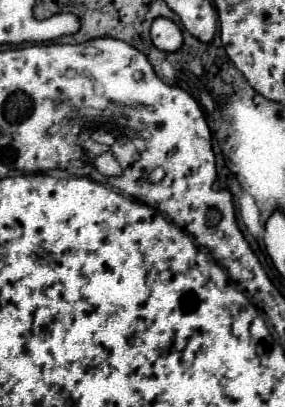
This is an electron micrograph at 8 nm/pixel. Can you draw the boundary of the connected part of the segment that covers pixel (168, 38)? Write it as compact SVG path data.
M156 18L152 24L152 42L162 52L176 52L182 46L182 32L180 28L168 18Z

